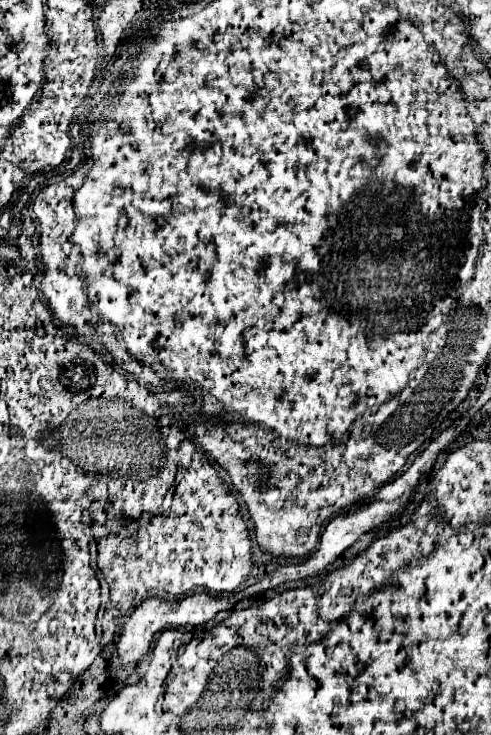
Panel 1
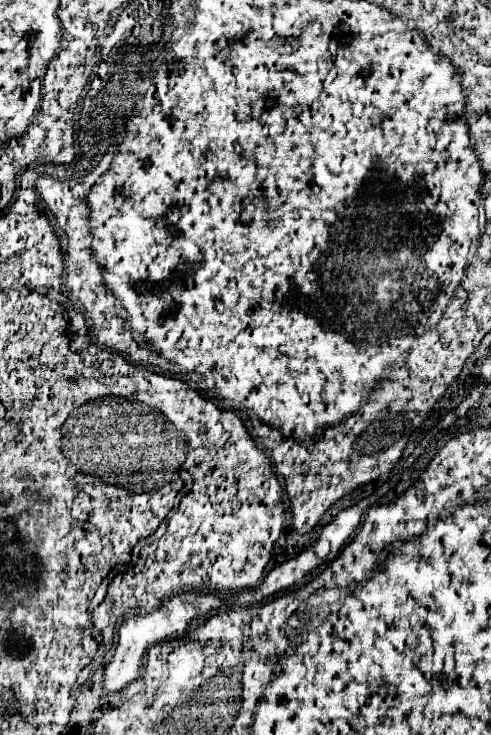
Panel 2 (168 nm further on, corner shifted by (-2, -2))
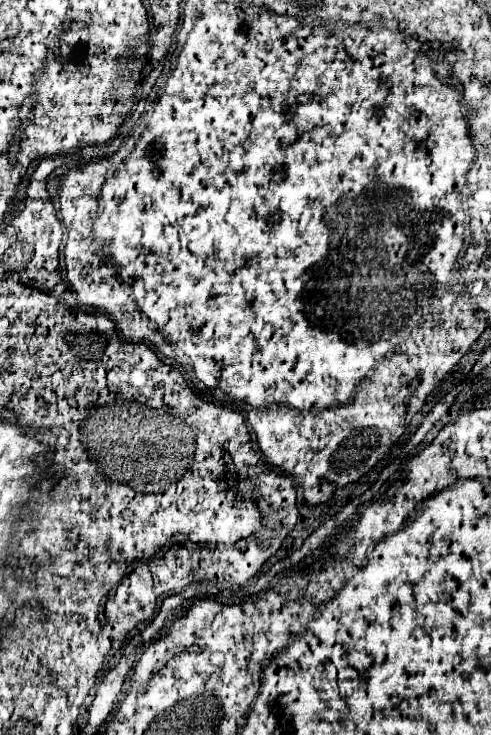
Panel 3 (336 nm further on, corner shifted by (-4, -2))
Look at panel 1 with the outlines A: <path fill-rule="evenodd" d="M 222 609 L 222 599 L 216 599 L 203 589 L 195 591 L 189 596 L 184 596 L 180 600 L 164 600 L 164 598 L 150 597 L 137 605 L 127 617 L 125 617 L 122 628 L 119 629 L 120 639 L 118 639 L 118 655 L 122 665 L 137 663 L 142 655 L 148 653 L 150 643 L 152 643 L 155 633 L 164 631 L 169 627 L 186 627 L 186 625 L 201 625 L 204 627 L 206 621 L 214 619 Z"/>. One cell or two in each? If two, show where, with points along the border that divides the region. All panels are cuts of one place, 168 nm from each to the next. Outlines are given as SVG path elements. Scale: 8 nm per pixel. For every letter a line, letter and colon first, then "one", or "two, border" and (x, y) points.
A: one

